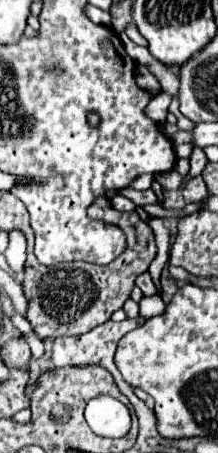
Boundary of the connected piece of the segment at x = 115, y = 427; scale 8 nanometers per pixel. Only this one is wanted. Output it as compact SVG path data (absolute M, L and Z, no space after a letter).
M96 397L88 403L84 415L98 435L122 437L132 427L130 409L112 397Z

